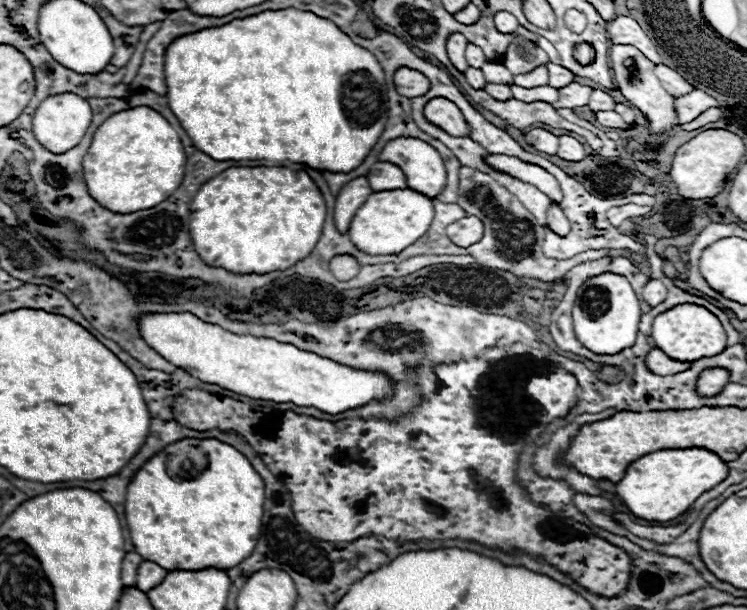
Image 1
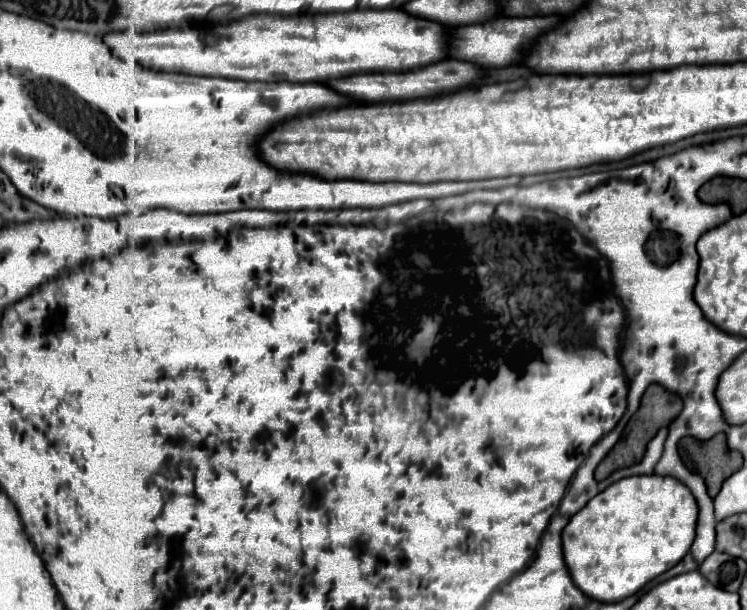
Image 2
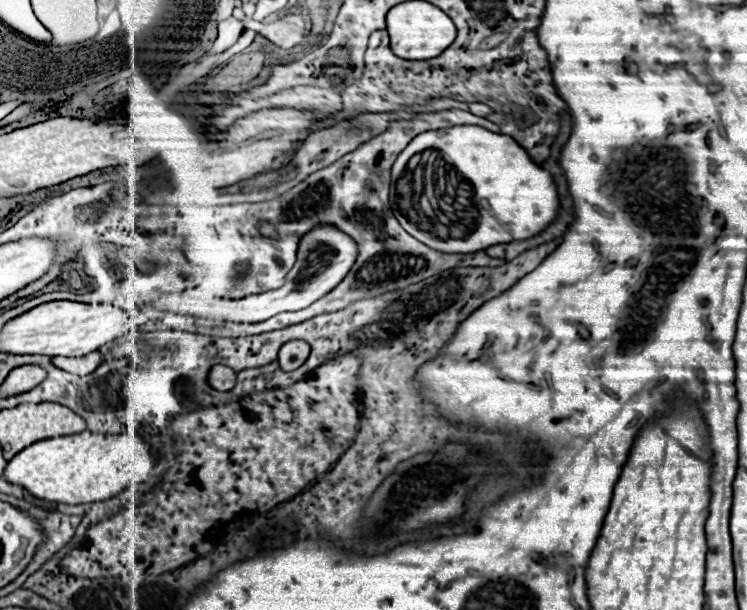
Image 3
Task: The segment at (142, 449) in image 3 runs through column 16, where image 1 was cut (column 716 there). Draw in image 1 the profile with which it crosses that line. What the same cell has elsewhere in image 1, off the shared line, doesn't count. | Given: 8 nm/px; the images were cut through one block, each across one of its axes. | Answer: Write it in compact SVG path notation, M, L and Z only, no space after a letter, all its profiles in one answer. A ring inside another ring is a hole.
M706 448L658 450L638 458L628 466L624 478L616 484L616 494L634 516L644 520L668 522L682 516L700 494L720 484L726 476L726 462Z

